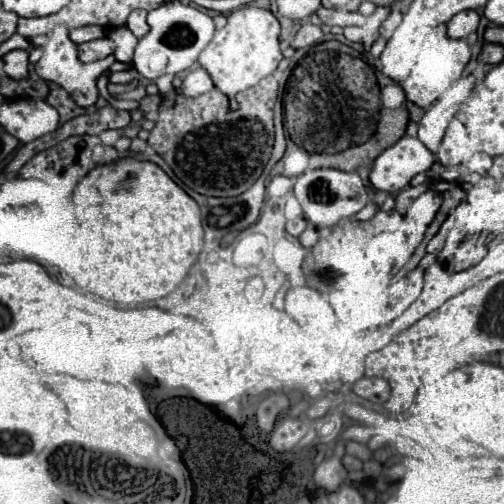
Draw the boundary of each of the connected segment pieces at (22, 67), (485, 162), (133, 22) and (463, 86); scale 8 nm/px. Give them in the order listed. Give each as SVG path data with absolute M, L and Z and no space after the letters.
M22 50L22 52L16 52L16 54L18 54L18 60L14 60L14 64L12 62L6 64L4 70L10 78L26 78L26 74L28 74L28 52Z
M484 152L474 154L470 158L470 162L468 162L468 170L476 172L476 174L486 174L490 170L490 166L492 166L492 158L488 154L484 154Z
M136 10L128 16L128 22L126 26L130 28L130 32L136 36L136 38L142 38L146 32L148 32L148 24L146 24L146 10Z
M474 76L460 78L454 86L450 86L444 92L444 96L418 122L418 140L430 152L438 150L438 146L440 146L440 142L444 138L444 132L446 132L450 120L458 112L458 106L468 100L468 94L470 94L474 82L476 82Z

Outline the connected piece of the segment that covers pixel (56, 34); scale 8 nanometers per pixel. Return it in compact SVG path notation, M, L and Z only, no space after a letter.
M58 26L56 30L52 30L48 34L48 42L42 46L44 54L42 58L38 60L36 64L36 74L44 80L50 80L58 86L62 86L72 98L74 102L80 106L80 108L92 108L96 106L96 100L98 100L98 88L96 88L96 78L108 70L108 66L116 60L114 54L112 56L106 56L104 60L96 60L96 62L90 62L90 64L84 64L78 60L78 52L76 52L76 44L68 38L68 28L64 26Z

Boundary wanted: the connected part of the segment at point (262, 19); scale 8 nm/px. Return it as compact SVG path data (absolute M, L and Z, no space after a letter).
M244 6L228 16L224 28L214 32L214 38L202 50L198 64L208 72L216 90L226 94L228 98L234 98L238 92L256 86L262 78L270 76L276 70L278 62L282 60L278 38L280 22L270 10L258 6Z

